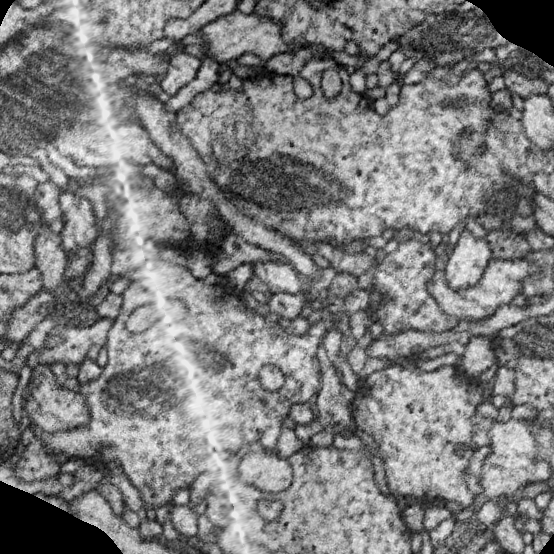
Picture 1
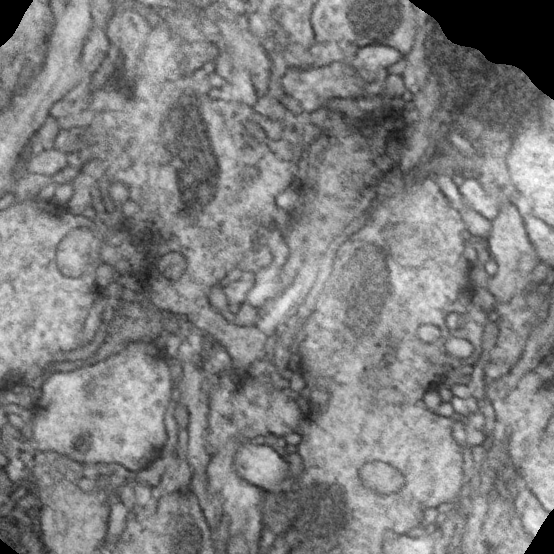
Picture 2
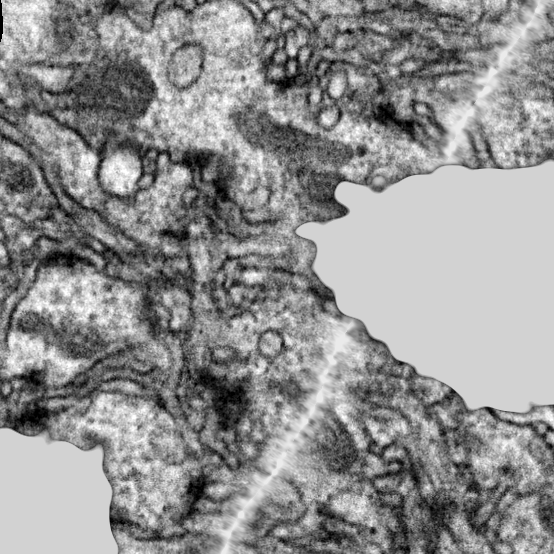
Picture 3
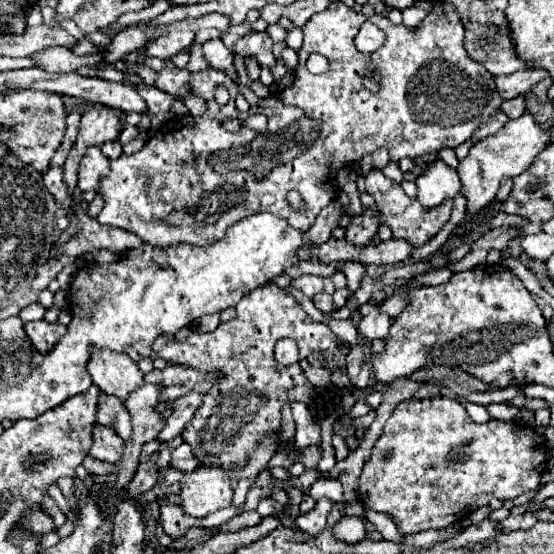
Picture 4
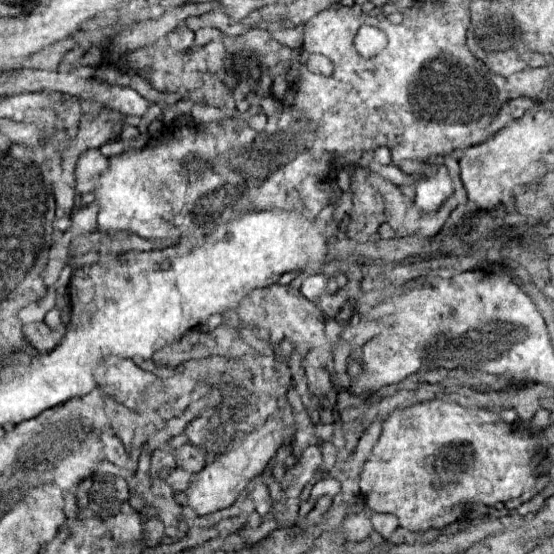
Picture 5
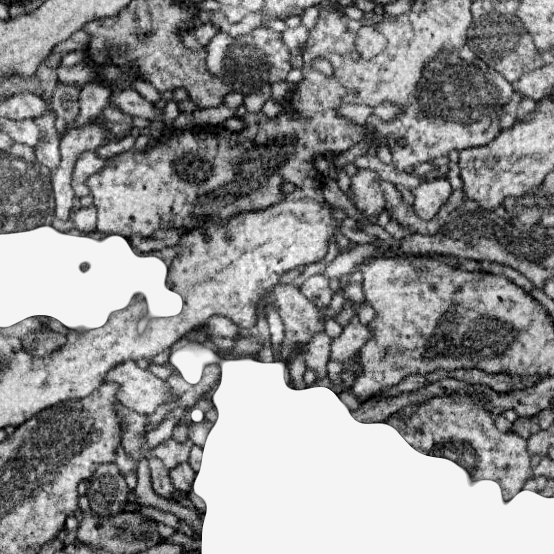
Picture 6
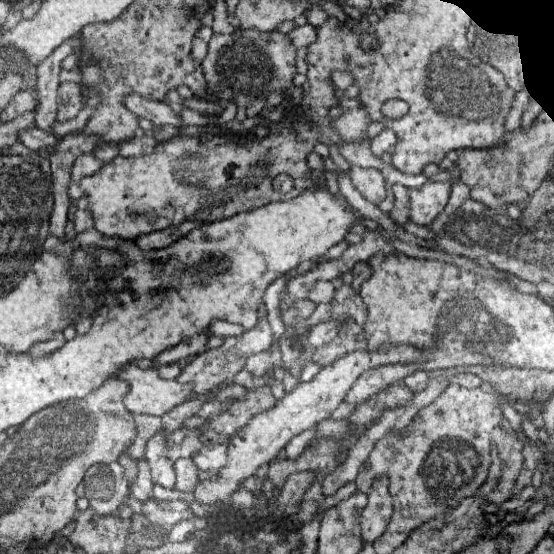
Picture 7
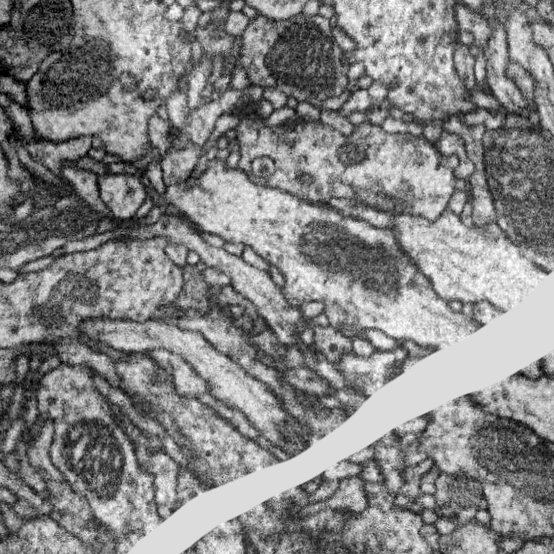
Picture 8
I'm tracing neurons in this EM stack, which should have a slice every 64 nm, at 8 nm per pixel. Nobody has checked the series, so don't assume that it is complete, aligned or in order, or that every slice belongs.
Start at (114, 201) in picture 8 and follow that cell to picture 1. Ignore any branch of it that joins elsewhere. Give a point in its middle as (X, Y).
(472, 254)

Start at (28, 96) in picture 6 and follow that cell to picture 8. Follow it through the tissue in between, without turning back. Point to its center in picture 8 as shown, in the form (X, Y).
(516, 75)

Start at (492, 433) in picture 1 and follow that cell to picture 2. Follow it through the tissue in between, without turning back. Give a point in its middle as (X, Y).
(73, 524)

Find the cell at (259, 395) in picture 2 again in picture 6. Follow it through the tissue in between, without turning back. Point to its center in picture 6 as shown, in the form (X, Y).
(401, 212)

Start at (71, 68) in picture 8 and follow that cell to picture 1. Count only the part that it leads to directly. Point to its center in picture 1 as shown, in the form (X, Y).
(333, 170)

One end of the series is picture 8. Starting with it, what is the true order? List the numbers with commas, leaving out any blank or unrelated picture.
8, 7, 6, 5, 4, 3, 2, 1

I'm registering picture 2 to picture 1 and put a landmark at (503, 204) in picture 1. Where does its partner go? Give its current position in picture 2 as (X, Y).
(323, 510)

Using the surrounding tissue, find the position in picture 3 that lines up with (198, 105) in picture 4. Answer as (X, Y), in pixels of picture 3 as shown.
(359, 98)

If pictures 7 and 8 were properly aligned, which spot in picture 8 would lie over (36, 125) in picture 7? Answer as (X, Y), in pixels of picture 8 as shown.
(496, 96)

